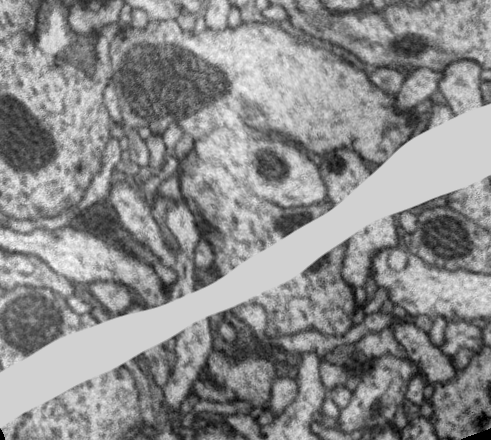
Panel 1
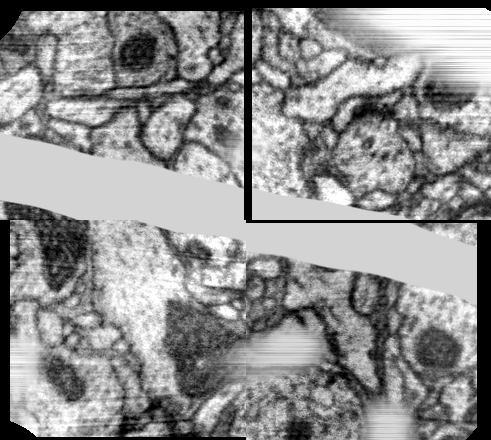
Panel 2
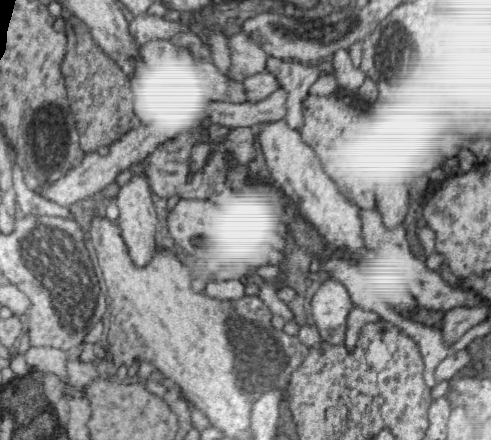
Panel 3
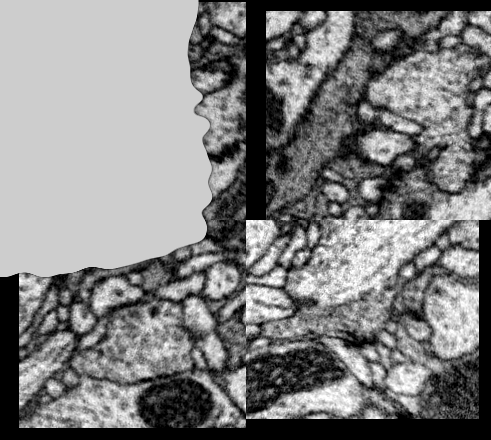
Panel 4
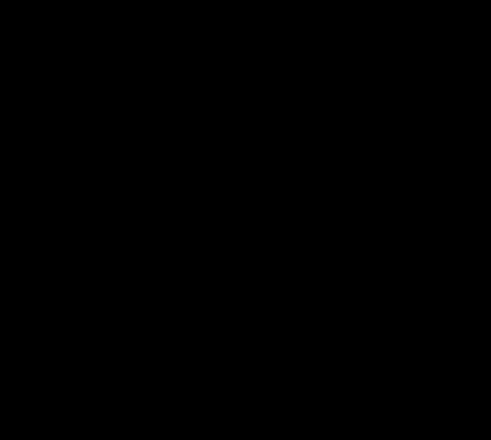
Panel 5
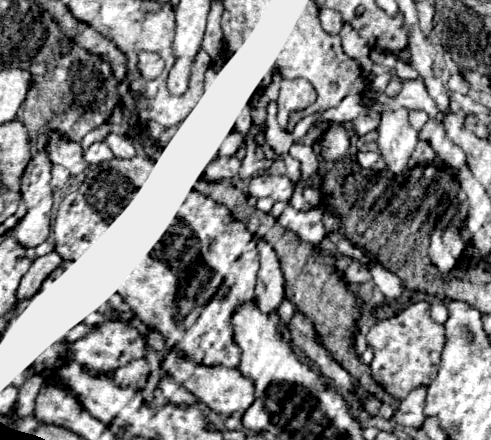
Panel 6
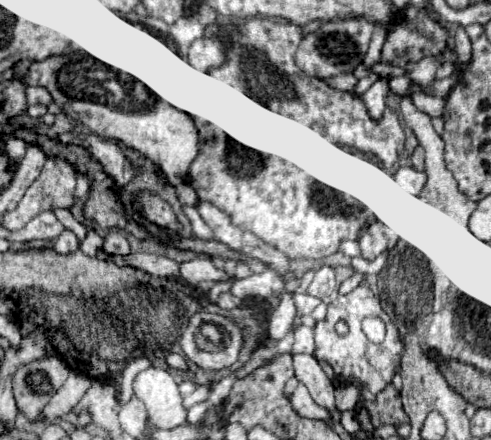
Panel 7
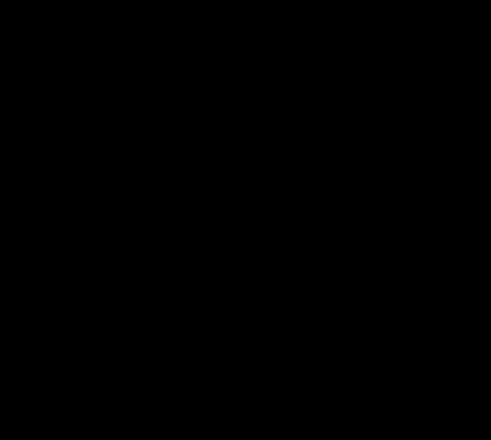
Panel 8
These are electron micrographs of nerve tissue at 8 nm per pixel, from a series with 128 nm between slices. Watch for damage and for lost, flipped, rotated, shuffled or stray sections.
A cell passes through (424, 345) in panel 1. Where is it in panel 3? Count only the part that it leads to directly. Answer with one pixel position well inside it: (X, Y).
(96, 173)

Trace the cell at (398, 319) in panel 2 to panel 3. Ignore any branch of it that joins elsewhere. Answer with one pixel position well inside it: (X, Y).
(427, 239)

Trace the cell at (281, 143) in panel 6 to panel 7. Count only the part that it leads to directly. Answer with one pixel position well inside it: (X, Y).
(308, 370)

